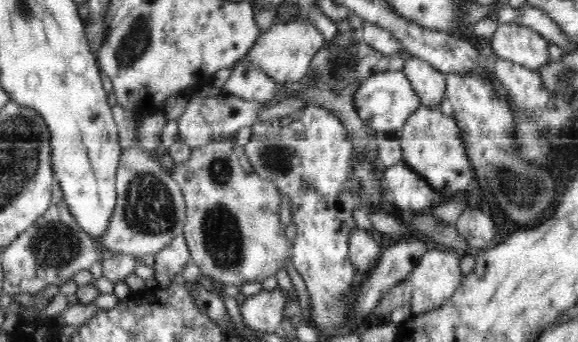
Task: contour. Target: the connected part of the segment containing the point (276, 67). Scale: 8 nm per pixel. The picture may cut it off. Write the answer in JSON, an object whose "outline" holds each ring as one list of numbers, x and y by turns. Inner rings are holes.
{"outline":[[308,20,294,21,283,25,282,22,274,21,273,24,259,33,258,43,254,49,242,59,243,63,251,63,259,67,276,83,297,83,303,77,310,74,310,67,318,51,325,42,320,30,314,28,314,24]]}

